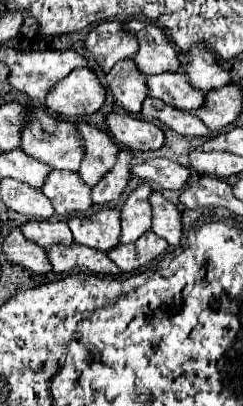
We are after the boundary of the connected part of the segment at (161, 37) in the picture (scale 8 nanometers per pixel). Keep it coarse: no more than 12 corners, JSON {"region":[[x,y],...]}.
{"region":[[149,22],[127,26],[139,38],[135,64],[145,74],[179,72],[167,34]]}

